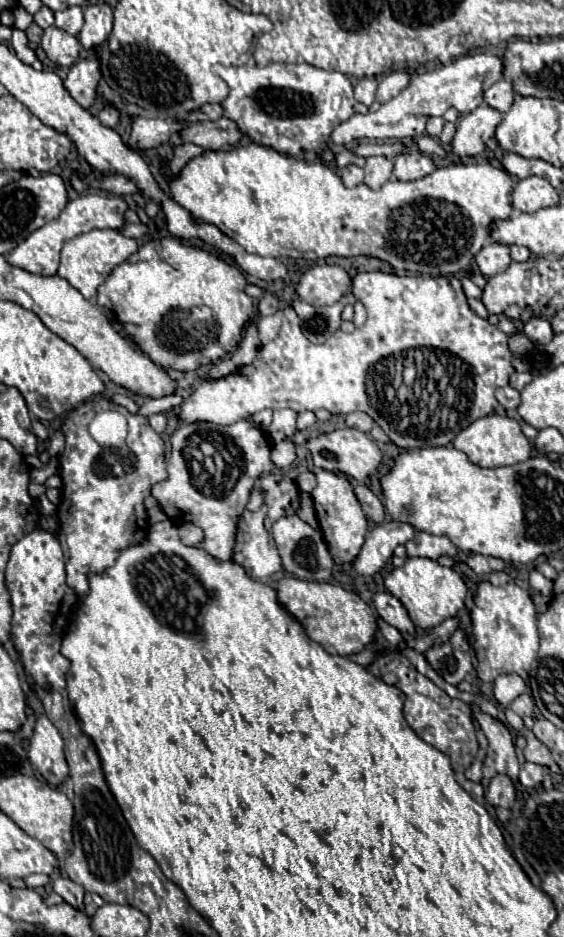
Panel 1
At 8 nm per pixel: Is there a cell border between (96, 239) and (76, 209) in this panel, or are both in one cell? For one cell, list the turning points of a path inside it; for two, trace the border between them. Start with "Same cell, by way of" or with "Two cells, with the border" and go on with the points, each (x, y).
Two cells, with the border (57, 275), (61, 248), (67, 240), (96, 229), (119, 231)

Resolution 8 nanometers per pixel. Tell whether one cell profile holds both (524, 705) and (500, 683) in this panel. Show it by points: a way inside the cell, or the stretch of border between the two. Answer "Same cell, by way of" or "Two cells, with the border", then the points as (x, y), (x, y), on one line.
Two cells, with the border (508, 708), (511, 705), (511, 702), (515, 701), (515, 698), (518, 698), (519, 696), (521, 696), (521, 694), (529, 692)

